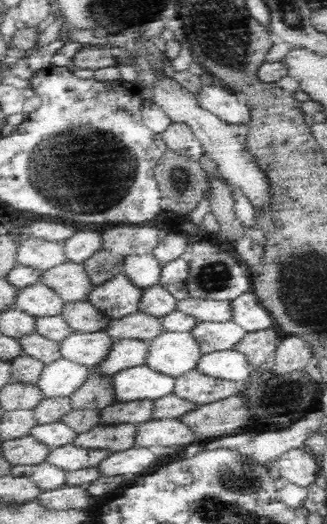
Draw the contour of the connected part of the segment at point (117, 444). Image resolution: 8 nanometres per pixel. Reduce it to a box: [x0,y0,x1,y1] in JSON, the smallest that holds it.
[74,424,136,453]

